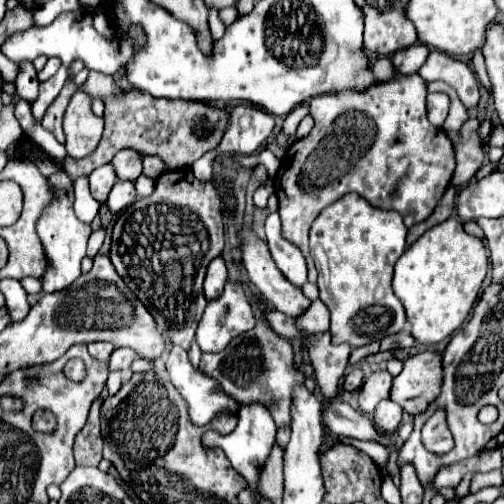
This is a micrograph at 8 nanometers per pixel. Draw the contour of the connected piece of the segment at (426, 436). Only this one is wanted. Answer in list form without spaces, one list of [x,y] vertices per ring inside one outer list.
[[[444,411],[434,413],[422,427],[422,443],[428,451],[446,453],[453,448],[454,439],[446,425]]]

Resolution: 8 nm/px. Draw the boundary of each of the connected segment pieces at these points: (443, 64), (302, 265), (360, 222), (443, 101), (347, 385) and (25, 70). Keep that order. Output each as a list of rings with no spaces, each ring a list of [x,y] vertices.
[[[430,51],[426,63],[418,69],[418,75],[424,81],[444,81],[452,85],[466,109],[474,107],[480,99],[478,79],[474,71],[464,61],[442,55],[440,51]]]
[[[270,213],[264,229],[266,229],[266,241],[268,241],[268,247],[270,247],[270,253],[276,261],[276,265],[278,265],[278,269],[296,287],[306,283],[306,261],[304,261],[302,253],[298,251],[298,247],[282,237],[280,215]]]
[[[346,193],[328,205],[310,227],[310,255],[318,269],[320,301],[330,309],[330,335],[332,343],[348,343],[352,349],[370,345],[384,337],[396,335],[406,327],[406,313],[398,297],[392,293],[392,269],[396,259],[406,249],[406,225],[396,211],[372,207],[358,193]]]
[[[428,93],[428,121],[434,127],[444,127],[450,99],[446,93]]]
[[[352,369],[346,377],[344,377],[344,391],[346,393],[354,393],[360,385],[362,385],[362,377],[364,377],[364,373],[360,371],[360,369]]]
[[[22,61],[19,63],[19,73],[15,80],[16,94],[26,99],[28,103],[34,103],[38,97],[38,75],[31,61]]]

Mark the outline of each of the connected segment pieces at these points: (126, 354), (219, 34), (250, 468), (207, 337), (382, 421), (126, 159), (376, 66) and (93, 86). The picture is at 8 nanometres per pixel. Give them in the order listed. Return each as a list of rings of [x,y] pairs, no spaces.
[[[126,347],[124,349],[114,349],[112,355],[110,355],[110,361],[108,361],[108,367],[110,371],[124,371],[124,373],[130,373],[130,365],[134,361],[134,351],[128,351]]]
[[[210,13],[210,19],[208,19],[208,23],[210,23],[210,31],[212,31],[212,37],[214,37],[214,41],[222,39],[222,37],[224,37],[224,31],[226,31],[226,27],[222,25],[222,21],[220,21],[218,13]]]
[[[256,403],[254,405],[240,405],[240,409],[238,409],[238,425],[236,425],[236,429],[232,433],[220,435],[216,431],[206,431],[202,441],[220,445],[220,449],[226,453],[228,461],[232,463],[232,467],[246,479],[248,487],[252,491],[256,491],[258,481],[260,481],[260,471],[262,471],[266,459],[270,457],[270,451],[272,451],[274,441],[276,441],[276,425],[274,425],[270,413],[266,411],[266,407],[256,405]]]
[[[228,281],[222,295],[216,297],[216,299],[210,299],[206,309],[204,309],[204,315],[198,323],[198,329],[196,329],[196,343],[200,345],[202,351],[222,351],[232,337],[252,329],[256,323],[256,317],[254,317],[254,309],[248,301],[248,295],[242,287],[242,283],[236,283],[236,281]]]
[[[384,399],[378,403],[374,411],[374,423],[380,431],[392,433],[398,429],[400,421],[402,421],[402,407],[398,403],[394,403],[392,399]]]
[[[122,149],[114,155],[112,165],[120,181],[136,181],[142,173],[142,155],[134,149]]]
[[[382,57],[375,63],[370,64],[370,70],[379,81],[387,81],[394,77],[393,72],[389,72],[390,66],[392,66],[390,59]]]
[[[90,71],[86,83],[82,83],[82,89],[84,89],[90,97],[122,95],[122,89],[116,87],[114,77],[110,77],[110,75],[96,75],[96,71]]]

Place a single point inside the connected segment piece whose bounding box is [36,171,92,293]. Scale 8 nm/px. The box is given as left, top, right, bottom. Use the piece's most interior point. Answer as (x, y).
(64, 237)

